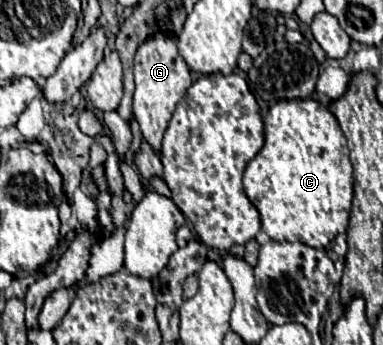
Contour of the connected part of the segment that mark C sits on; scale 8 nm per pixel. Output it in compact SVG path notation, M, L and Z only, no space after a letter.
M314 99L278 101L264 117L264 139L262 151L248 163L244 171L244 191L260 213L262 229L270 235L270 239L280 243L298 241L314 249L328 247L336 235L344 233L348 227L354 183L346 137L336 117L328 111L328 107Z

